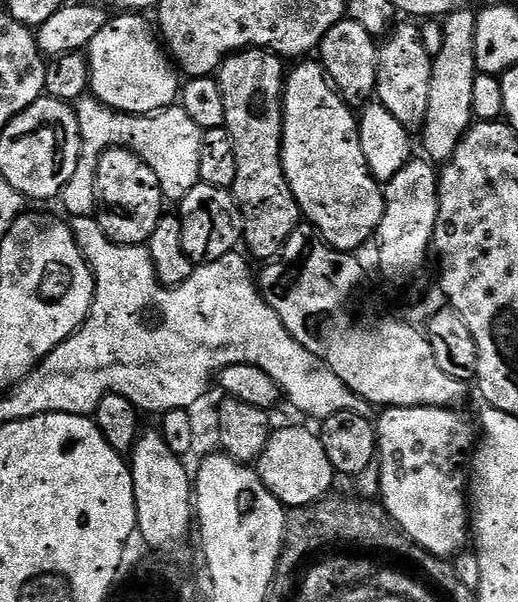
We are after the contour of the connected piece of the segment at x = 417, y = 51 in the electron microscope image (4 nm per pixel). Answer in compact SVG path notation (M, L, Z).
M404 24L394 26L388 37L380 43L381 59L377 69L375 98L380 106L387 108L387 112L391 112L391 116L395 116L395 120L399 120L399 124L403 124L403 128L407 128L410 132L417 132L424 127L427 120L433 59L427 52L427 48L423 48L420 29L416 25L413 26L404 26Z

